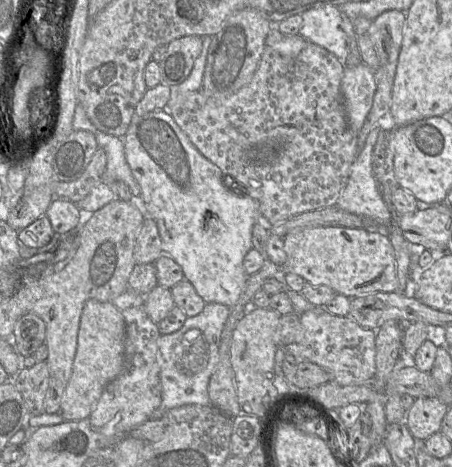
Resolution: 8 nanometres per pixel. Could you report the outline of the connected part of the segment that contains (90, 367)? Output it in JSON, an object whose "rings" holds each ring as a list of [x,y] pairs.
{"rings":[[[88,300],[83,306],[77,336],[73,371],[67,384],[60,414],[66,421],[88,419],[105,387],[122,370],[125,348],[125,321],[112,302]]]}

